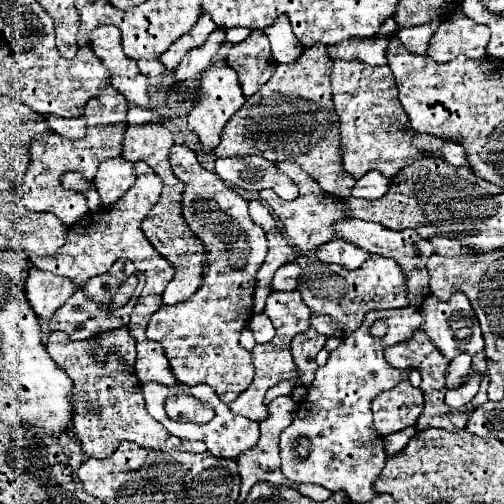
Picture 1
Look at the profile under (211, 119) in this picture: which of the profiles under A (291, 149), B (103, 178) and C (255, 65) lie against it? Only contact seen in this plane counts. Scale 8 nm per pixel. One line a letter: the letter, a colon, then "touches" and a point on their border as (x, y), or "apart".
A: touches (226, 123)
B: apart
C: touches (237, 78)

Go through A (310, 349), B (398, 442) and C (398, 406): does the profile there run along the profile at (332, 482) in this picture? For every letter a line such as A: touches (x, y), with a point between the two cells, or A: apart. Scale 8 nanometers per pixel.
A: touches (314, 376)
B: touches (384, 447)
C: touches (376, 397)

